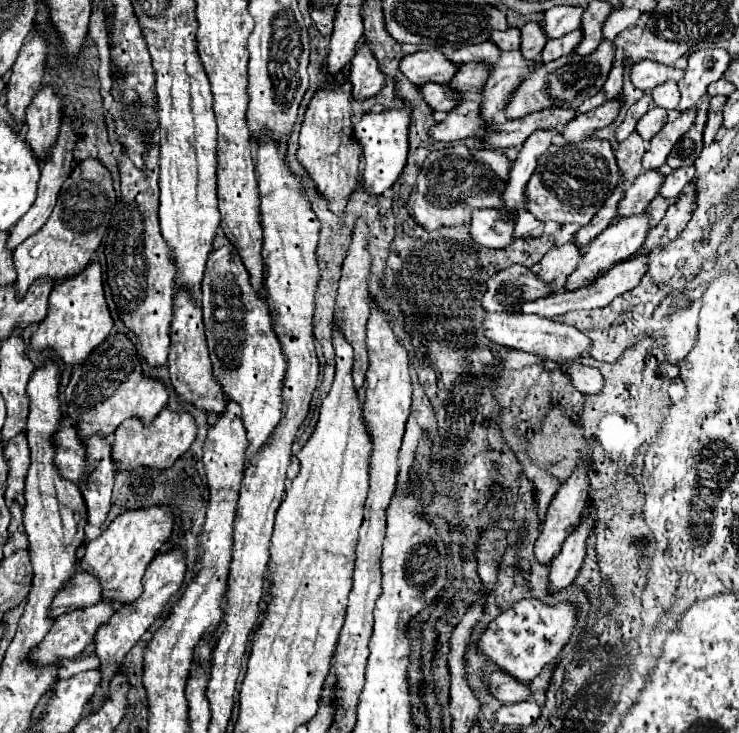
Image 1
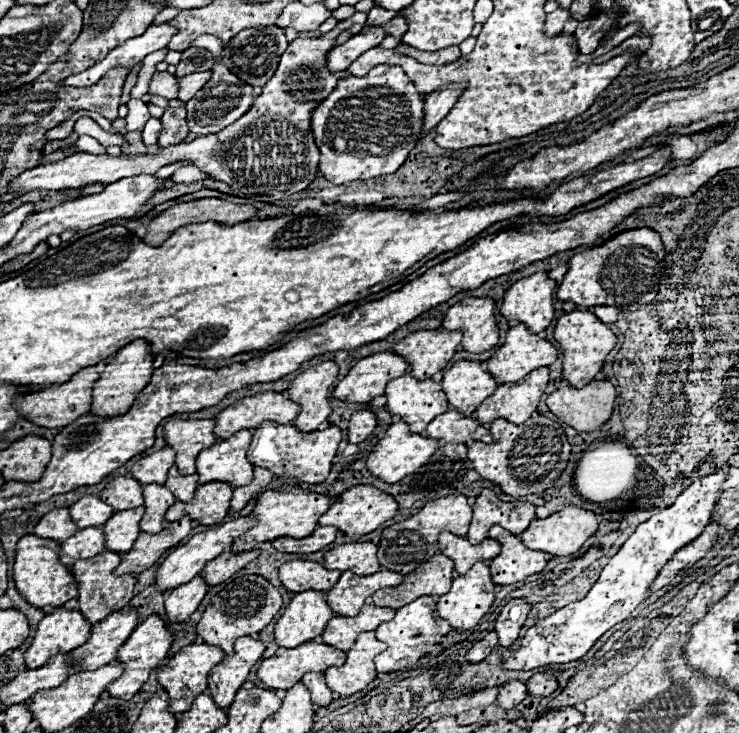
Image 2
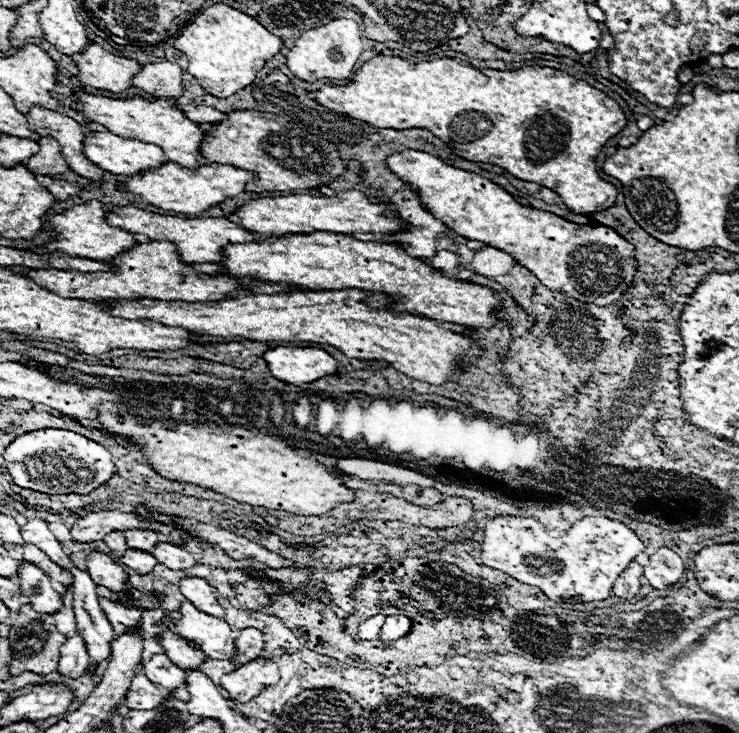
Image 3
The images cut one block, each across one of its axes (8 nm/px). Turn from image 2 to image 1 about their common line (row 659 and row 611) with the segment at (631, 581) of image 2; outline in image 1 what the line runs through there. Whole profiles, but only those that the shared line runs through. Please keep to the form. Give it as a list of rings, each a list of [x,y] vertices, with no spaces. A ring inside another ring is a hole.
[[[538,598],[516,602],[508,612],[500,614],[478,640],[478,650],[484,652],[502,670],[514,674],[522,682],[534,680],[546,664],[550,664],[572,638],[578,622],[578,604],[564,600],[556,606],[544,604]]]

